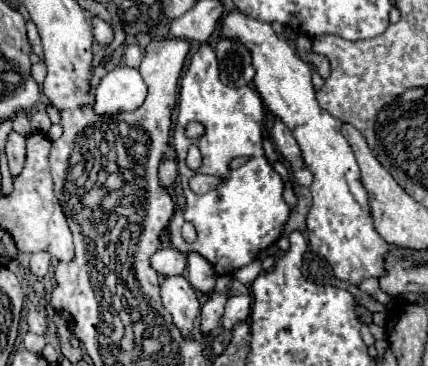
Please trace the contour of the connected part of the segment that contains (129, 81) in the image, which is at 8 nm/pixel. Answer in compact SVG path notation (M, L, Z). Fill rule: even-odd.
M120 65L108 71L96 87L96 115L136 111L146 99L146 83L138 69Z

